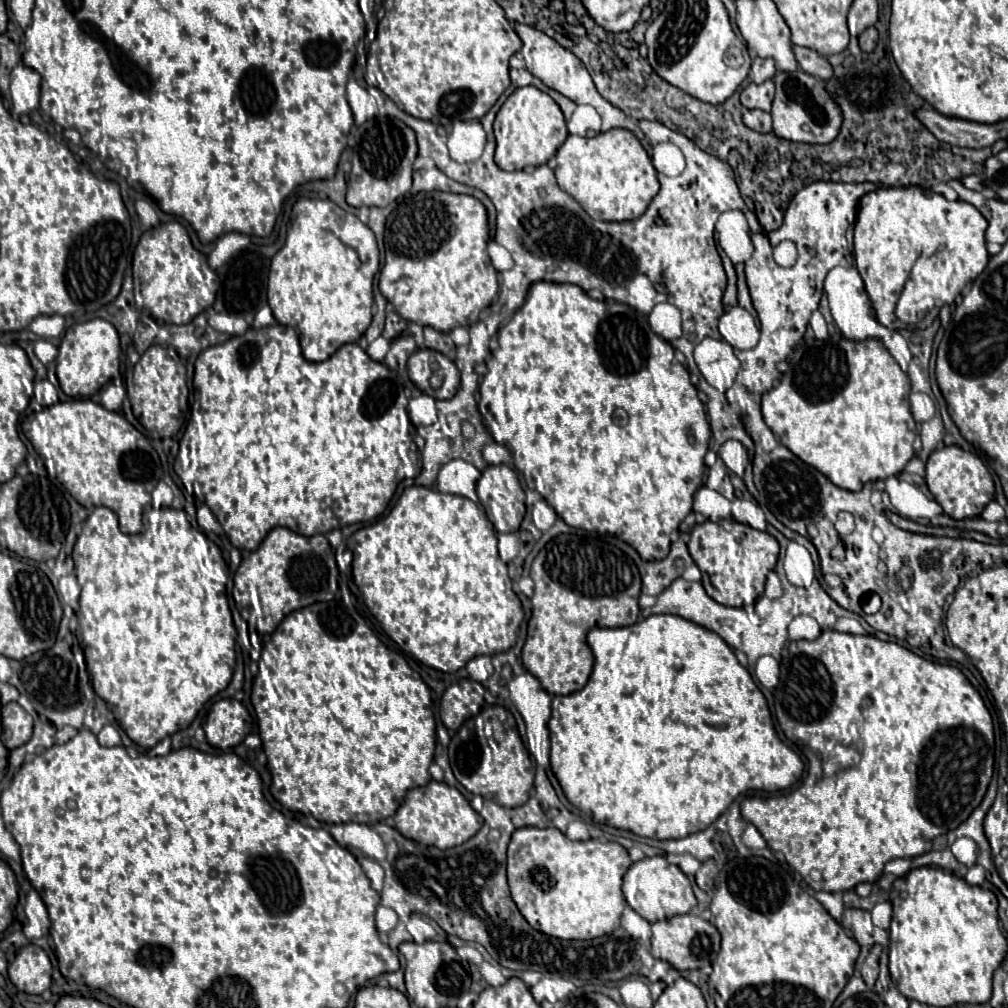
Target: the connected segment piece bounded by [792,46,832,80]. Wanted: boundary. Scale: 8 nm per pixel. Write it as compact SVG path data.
M792 46L792 50L794 50L798 66L802 66L802 70L808 72L810 76L816 76L822 80L828 80L828 76L832 76L832 66L818 52L810 48L802 48L802 46Z

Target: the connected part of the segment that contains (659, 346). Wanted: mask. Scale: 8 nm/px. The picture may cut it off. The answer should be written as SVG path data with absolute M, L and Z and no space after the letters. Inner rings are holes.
M536 282L520 312L512 316L512 320L498 330L500 348L492 352L488 362L486 376L480 380L480 404L478 410L486 422L490 422L490 412L496 422L498 442L512 454L514 466L524 474L526 482L532 482L532 488L556 510L556 514L574 528L612 534L630 544L642 560L662 560L670 552L670 534L680 526L680 522L692 512L692 498L696 490L704 484L704 456L710 444L710 424L706 420L704 404L698 398L696 388L690 382L688 370L674 358L674 348L664 338L656 336L648 326L648 320L642 312L618 304L618 312L612 312L608 302L598 302L586 296L586 292L574 284L552 284L552 282ZM622 408L628 412L628 424L620 426L614 422L614 410Z

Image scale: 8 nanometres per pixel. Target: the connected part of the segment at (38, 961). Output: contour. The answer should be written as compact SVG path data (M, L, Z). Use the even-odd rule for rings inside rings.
M34 944L18 950L8 968L12 984L26 994L42 994L52 982L52 964L46 952Z

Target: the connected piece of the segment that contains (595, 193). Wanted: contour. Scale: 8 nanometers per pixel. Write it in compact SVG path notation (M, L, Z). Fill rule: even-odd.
M612 128L594 138L568 136L556 154L556 180L578 204L594 218L606 222L624 222L640 218L650 200L658 194L660 182L656 168L640 140L624 128Z

